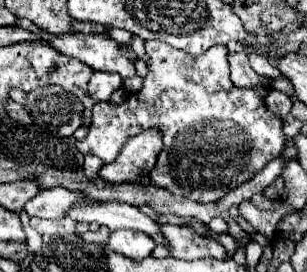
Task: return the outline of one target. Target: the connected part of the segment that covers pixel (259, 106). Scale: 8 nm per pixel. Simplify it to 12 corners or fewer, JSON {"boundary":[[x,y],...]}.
{"boundary":[[145,41],[149,73],[97,103],[77,149],[111,163],[157,127],[151,185],[203,203],[285,147],[225,45]]}

